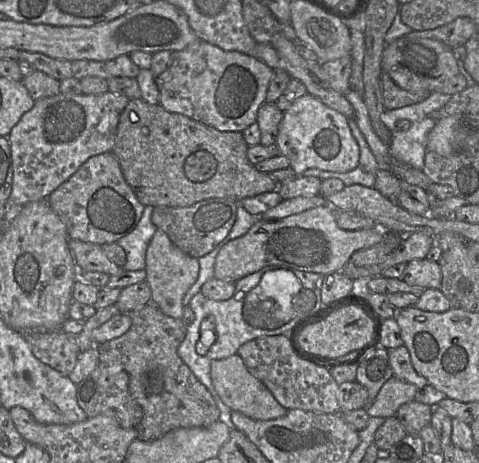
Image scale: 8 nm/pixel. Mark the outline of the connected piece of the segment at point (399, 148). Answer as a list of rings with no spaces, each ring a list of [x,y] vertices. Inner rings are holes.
[[[433,92],[421,102],[398,109],[385,110],[381,114],[381,121],[391,131],[389,153],[392,158],[395,158],[395,162],[423,170],[428,134],[437,123],[430,117],[430,114],[444,107],[450,98],[451,95]],[[402,119],[410,121],[410,128],[406,131],[398,130],[397,123]]]

